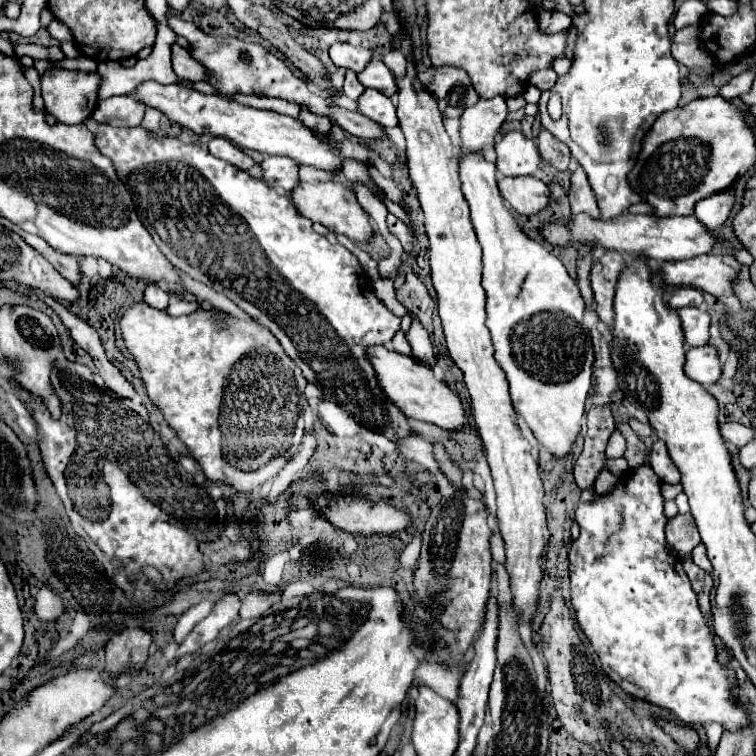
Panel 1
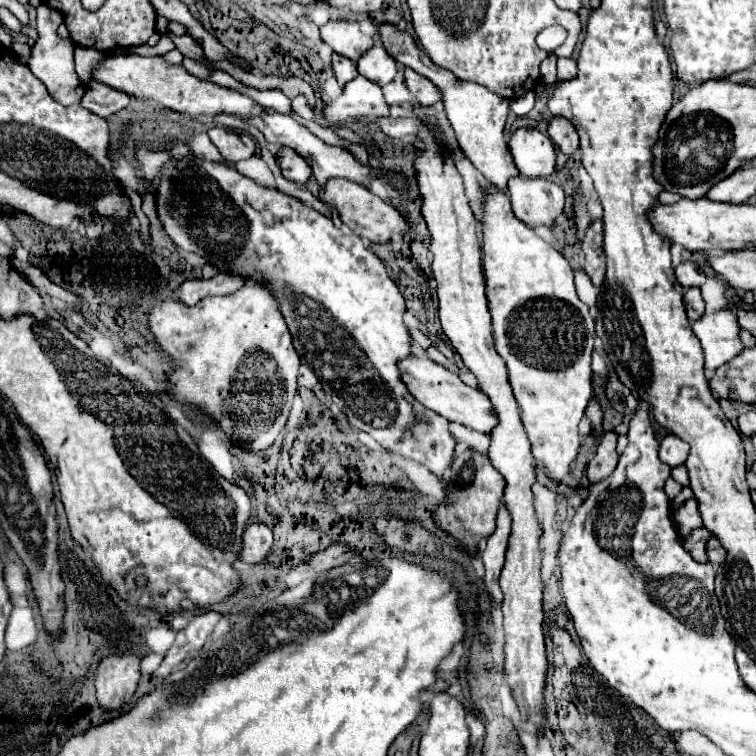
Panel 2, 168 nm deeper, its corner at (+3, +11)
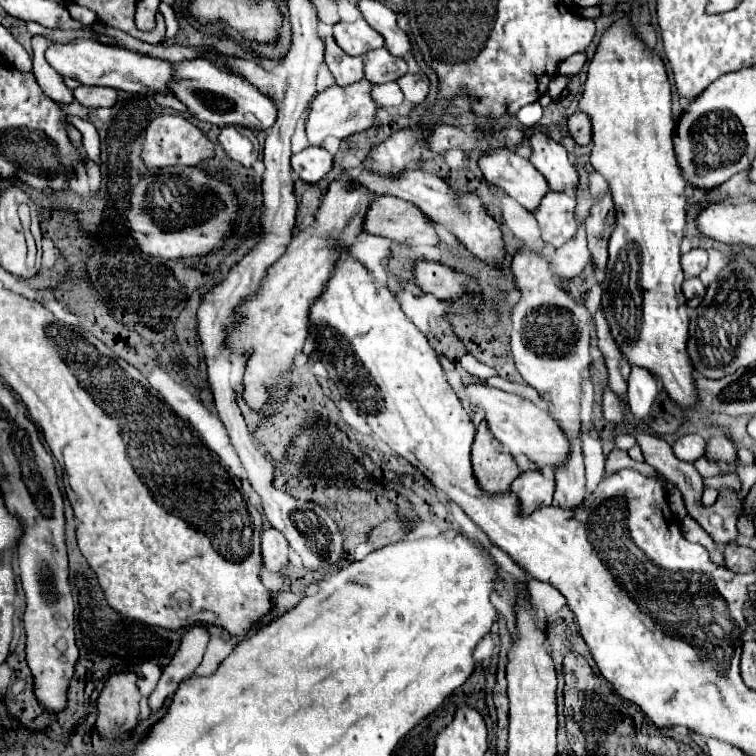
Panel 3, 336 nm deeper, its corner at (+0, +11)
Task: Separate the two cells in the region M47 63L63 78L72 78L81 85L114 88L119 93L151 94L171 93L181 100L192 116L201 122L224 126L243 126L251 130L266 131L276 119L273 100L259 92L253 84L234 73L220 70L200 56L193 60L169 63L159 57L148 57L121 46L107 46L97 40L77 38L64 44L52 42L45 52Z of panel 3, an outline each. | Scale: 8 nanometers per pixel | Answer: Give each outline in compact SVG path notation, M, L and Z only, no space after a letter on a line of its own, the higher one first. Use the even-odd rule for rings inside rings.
M77 38L64 44L52 42L45 52L47 63L63 78L72 78L81 85L114 88L119 93L169 94L167 84L174 80L172 63L159 57L148 57L121 46L107 46L97 40Z
M200 56L193 60L172 63L174 80L167 84L167 89L181 100L192 116L201 122L224 126L243 126L251 130L266 131L276 119L276 105L273 100L259 92L253 84L234 73L220 70L209 60Z

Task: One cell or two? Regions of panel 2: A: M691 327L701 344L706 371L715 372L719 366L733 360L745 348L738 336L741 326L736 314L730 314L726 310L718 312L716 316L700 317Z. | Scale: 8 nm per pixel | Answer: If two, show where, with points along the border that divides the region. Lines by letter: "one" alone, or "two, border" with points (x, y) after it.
A: one

